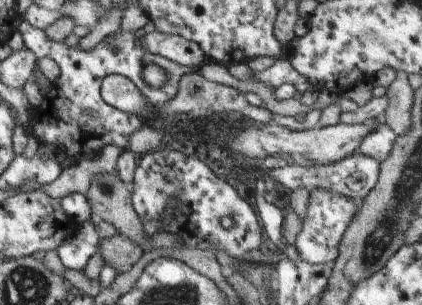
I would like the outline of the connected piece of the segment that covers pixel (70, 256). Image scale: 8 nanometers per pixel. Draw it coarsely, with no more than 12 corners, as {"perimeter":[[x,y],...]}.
{"perimeter":[[94,217],[57,247],[62,263],[84,270],[100,249]]}

